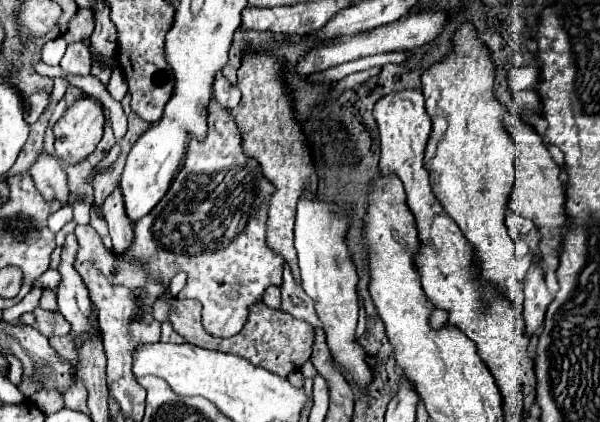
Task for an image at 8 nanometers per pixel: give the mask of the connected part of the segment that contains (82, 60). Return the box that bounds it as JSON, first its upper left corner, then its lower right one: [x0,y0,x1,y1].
[60,42,90,76]

